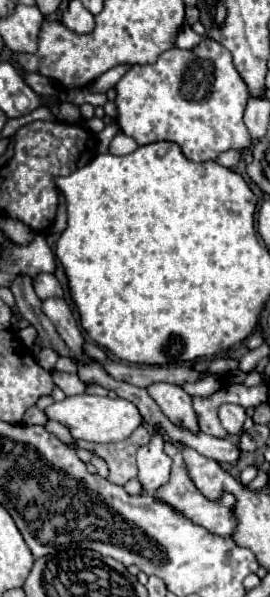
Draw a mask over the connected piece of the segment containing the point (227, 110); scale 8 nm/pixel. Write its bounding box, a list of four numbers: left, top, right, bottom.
[116,37,250,161]

